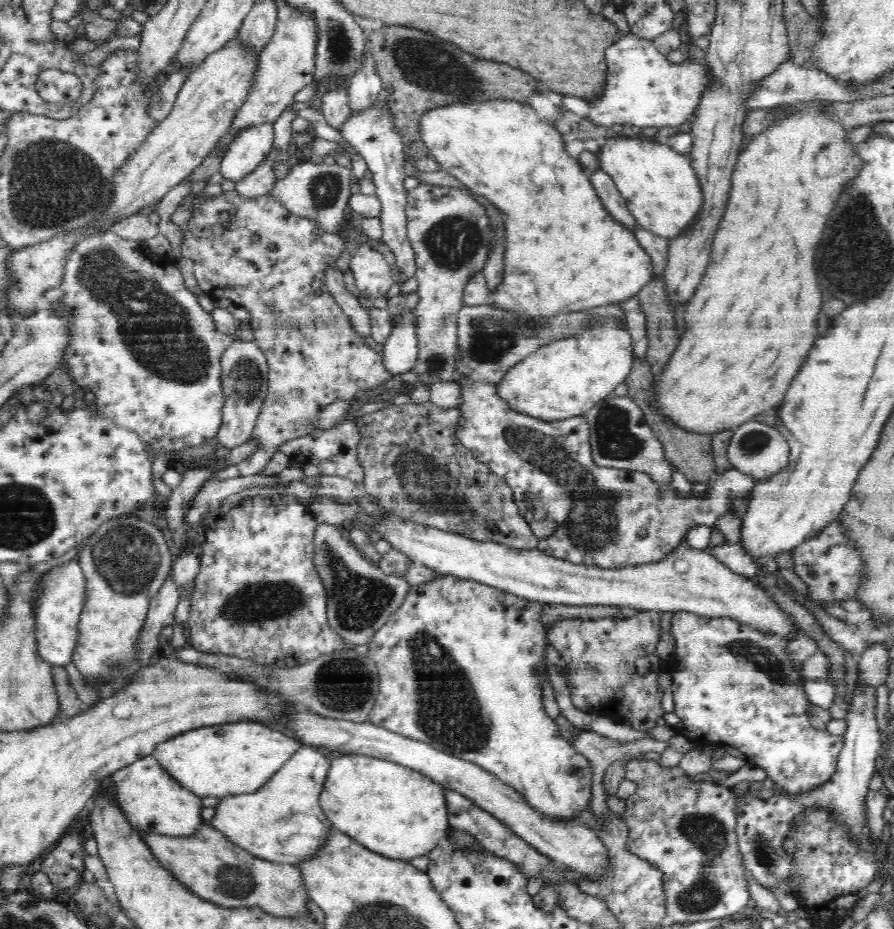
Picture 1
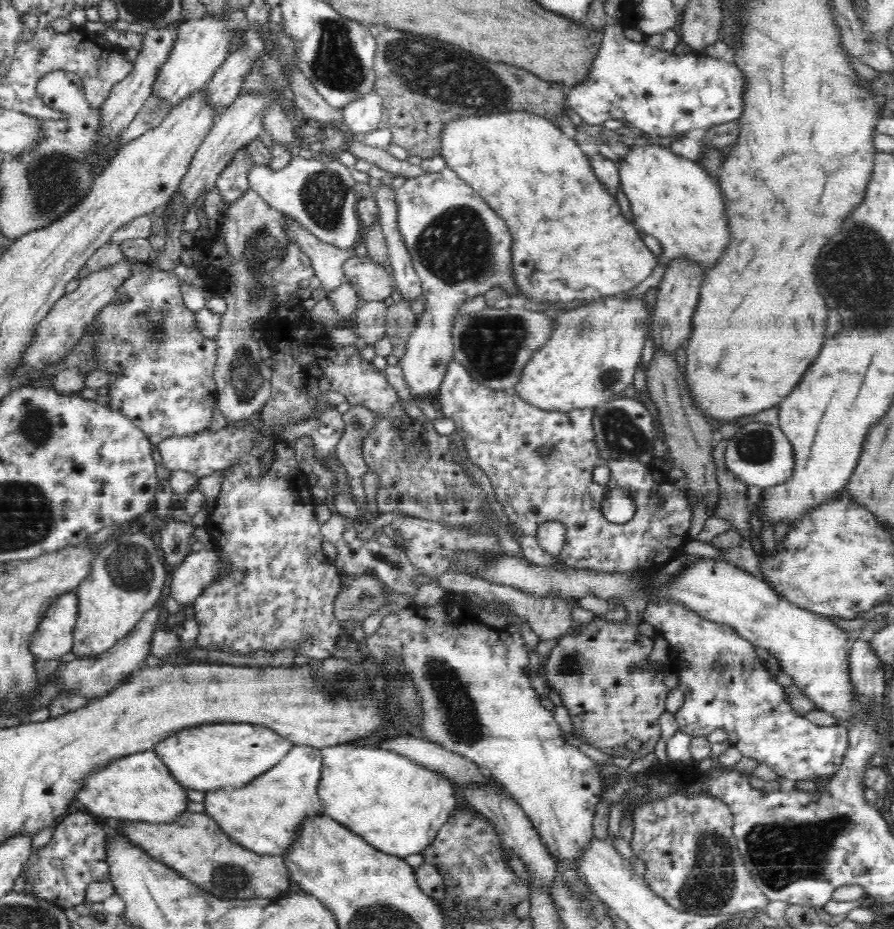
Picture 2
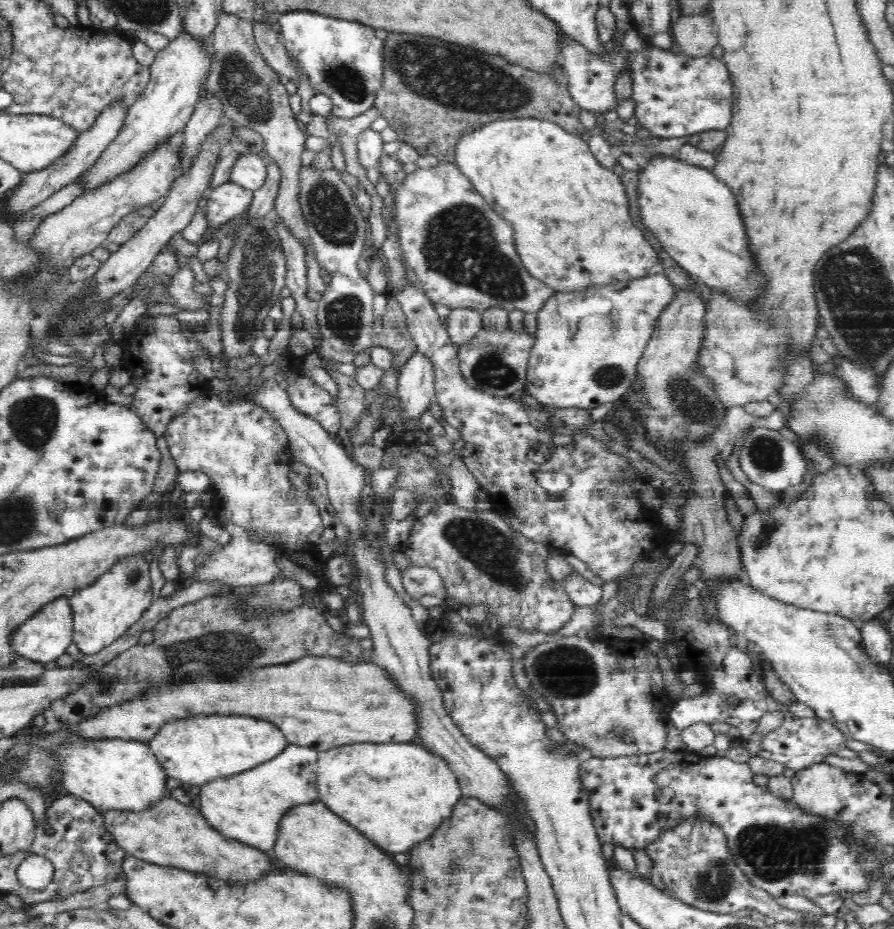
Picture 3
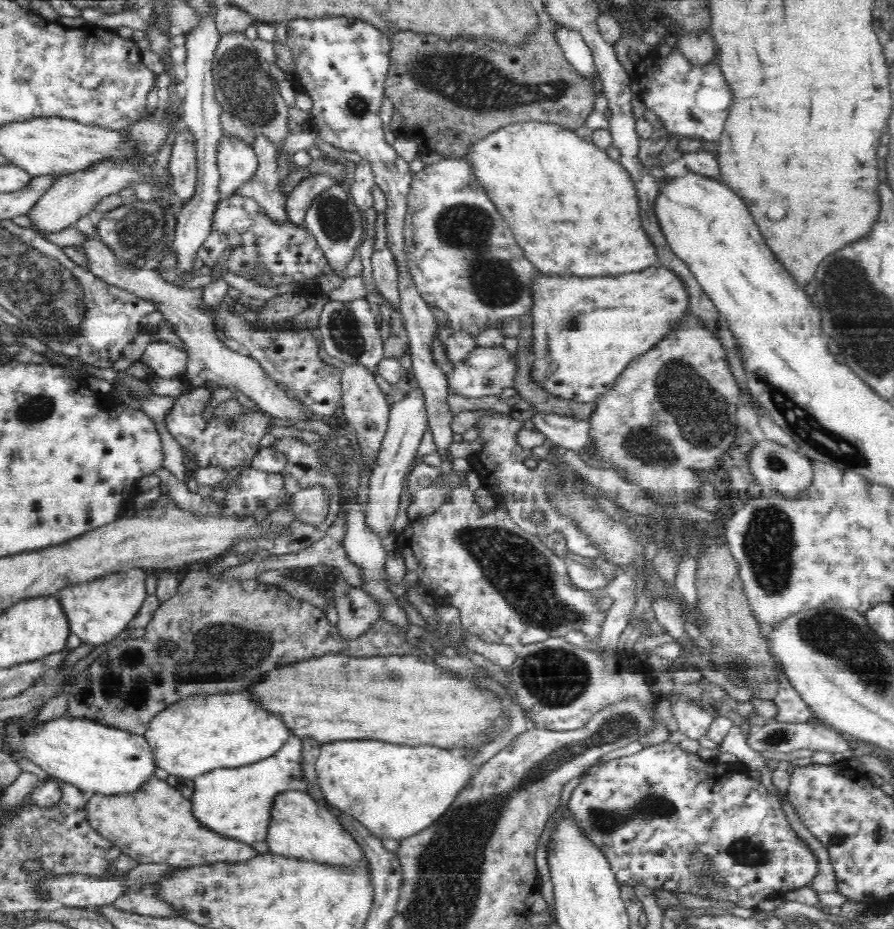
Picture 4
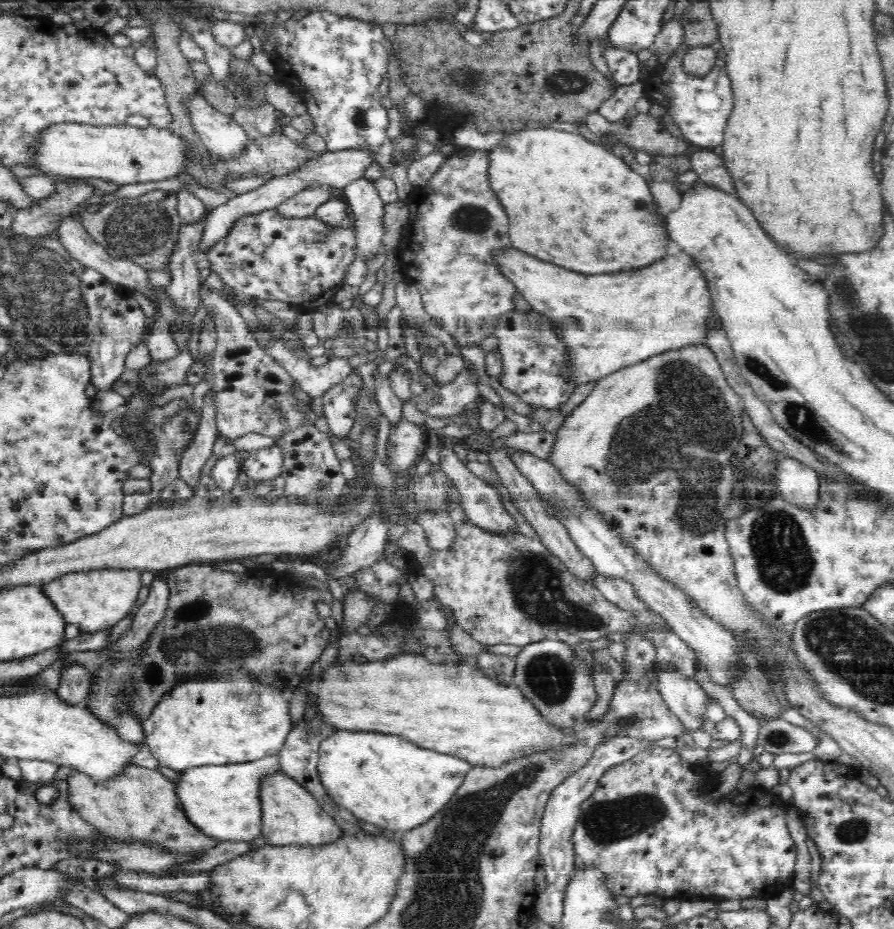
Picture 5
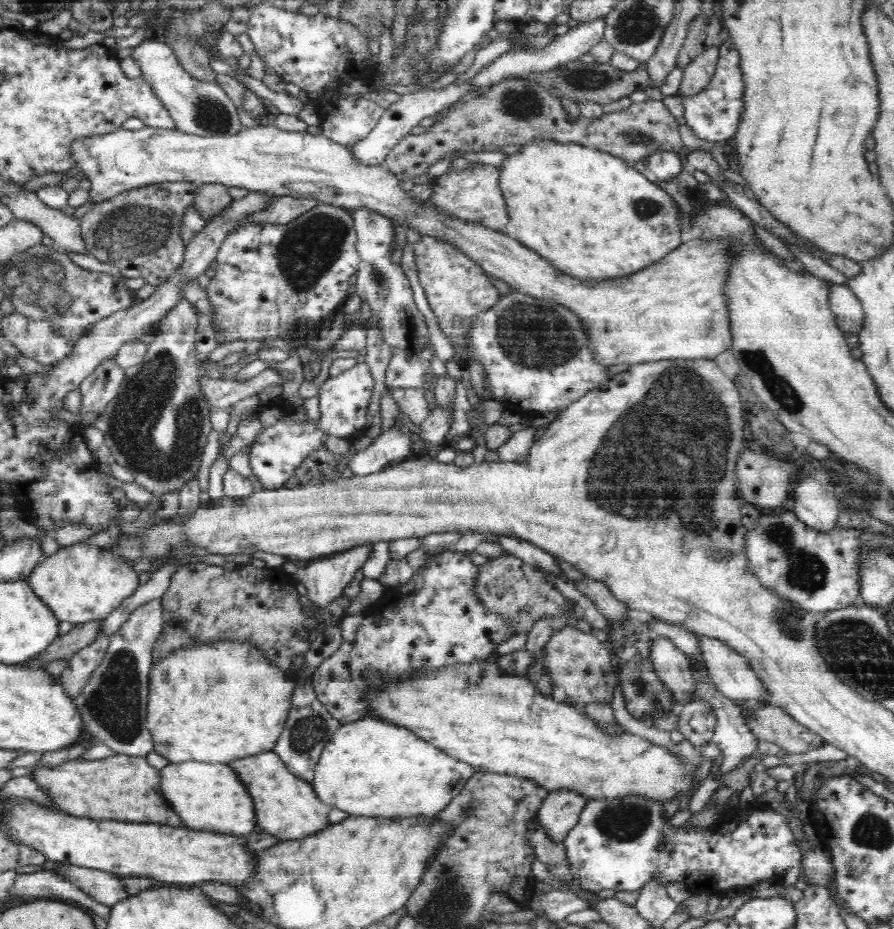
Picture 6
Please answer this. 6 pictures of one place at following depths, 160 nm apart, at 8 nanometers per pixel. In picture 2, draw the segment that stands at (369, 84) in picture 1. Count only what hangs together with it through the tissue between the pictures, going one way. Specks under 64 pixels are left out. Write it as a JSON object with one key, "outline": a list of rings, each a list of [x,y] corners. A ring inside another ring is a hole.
{"outline":[[[375,90],[360,96],[341,111],[351,132],[366,133],[383,126],[380,95]]]}

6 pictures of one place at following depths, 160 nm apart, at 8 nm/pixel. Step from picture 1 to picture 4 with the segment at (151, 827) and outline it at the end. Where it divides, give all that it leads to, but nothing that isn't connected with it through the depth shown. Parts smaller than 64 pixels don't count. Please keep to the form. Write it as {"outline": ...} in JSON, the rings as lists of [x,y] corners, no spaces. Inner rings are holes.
{"outline":[[[62,716],[54,720],[38,721],[30,732],[18,732],[18,720],[14,718],[4,728],[6,744],[20,750],[59,782],[74,784],[83,793],[100,793],[102,796],[118,796],[137,792],[154,775],[156,763],[148,741],[144,735],[98,724],[87,717]]]}

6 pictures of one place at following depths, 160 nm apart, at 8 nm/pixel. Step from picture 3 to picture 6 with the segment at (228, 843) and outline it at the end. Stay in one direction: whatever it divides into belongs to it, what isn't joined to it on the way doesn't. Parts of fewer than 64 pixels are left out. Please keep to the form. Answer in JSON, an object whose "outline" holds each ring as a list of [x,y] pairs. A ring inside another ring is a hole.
{"outline":[[[117,754],[100,760],[78,759],[65,761],[60,765],[34,765],[30,773],[36,779],[38,787],[42,787],[52,803],[63,812],[71,813],[72,816],[84,816],[91,820],[118,820],[135,821],[146,824],[168,824],[172,828],[184,826],[184,822],[172,812],[172,807],[168,806],[160,788],[160,771],[154,768],[145,757],[128,756]]]}

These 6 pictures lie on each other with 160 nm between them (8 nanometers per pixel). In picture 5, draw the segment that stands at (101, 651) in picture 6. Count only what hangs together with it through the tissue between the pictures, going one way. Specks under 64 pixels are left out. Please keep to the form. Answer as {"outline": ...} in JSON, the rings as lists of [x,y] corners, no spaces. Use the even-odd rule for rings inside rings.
{"outline":[[[72,664],[60,678],[57,695],[68,704],[81,704],[89,694],[91,677],[82,665]]]}

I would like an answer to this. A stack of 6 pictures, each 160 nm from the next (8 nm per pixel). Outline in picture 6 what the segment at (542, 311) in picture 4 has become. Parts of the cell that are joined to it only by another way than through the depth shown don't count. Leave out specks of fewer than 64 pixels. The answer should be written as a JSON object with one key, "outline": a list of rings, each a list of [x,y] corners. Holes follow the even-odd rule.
{"outline":[[[275,124],[260,125],[244,129],[234,136],[207,137],[186,134],[181,130],[143,127],[139,130],[118,131],[107,135],[94,135],[71,144],[73,166],[90,180],[90,192],[95,202],[111,199],[120,192],[132,190],[152,183],[191,182],[220,183],[226,186],[242,186],[249,191],[272,193],[274,196],[290,196],[297,199],[313,198],[317,202],[355,209],[366,207],[388,218],[396,218],[400,224],[410,224],[422,234],[430,234],[438,239],[446,239],[458,251],[468,255],[480,265],[488,275],[504,280],[510,287],[519,289],[542,300],[556,301],[575,312],[583,321],[589,336],[590,347],[594,350],[600,365],[634,365],[662,359],[714,360],[731,347],[732,335],[724,283],[733,259],[733,242],[729,240],[705,240],[696,238],[682,243],[675,251],[669,252],[660,262],[652,264],[628,280],[572,280],[546,262],[530,247],[508,236],[506,232],[496,232],[475,221],[450,220],[440,216],[436,210],[424,210],[418,202],[412,202],[406,192],[402,192],[398,180],[390,174],[386,166],[366,165],[356,161],[351,147],[336,144],[327,136],[312,135],[306,131],[288,132]]]}

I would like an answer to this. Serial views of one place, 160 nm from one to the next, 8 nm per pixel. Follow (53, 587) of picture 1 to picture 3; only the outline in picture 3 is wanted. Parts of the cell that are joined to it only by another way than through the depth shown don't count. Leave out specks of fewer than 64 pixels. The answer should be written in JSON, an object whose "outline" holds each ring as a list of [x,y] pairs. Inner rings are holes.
{"outline":[[[68,596],[56,598],[44,604],[38,612],[33,613],[28,620],[24,621],[24,624],[17,626],[17,630],[9,638],[12,650],[25,659],[50,664],[59,656],[66,654],[66,648],[73,643],[72,618],[72,607],[70,607]]]}

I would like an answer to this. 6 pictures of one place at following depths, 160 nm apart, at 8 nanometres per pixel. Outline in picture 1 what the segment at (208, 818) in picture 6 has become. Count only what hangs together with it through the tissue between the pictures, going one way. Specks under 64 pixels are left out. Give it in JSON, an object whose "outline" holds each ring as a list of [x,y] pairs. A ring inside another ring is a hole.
{"outline":[[[302,745],[302,748],[293,753],[292,758],[256,792],[220,797],[221,801],[215,807],[214,818],[210,823],[233,844],[261,860],[298,867],[302,861],[308,861],[317,854],[318,849],[325,844],[326,837],[330,832],[330,826],[324,826],[326,816],[324,816],[323,808],[319,803],[329,768],[329,754]],[[294,814],[300,814],[304,818],[310,816],[310,818],[318,820],[320,824],[306,822],[306,826],[312,828],[312,832],[300,834],[300,832],[304,832],[304,824],[288,822]],[[320,828],[324,830],[322,840],[318,840]]]}

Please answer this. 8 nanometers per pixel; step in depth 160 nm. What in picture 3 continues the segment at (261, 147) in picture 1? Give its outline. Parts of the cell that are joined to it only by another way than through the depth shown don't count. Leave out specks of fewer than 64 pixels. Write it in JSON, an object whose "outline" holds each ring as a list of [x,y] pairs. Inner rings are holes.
{"outline":[[[230,181],[214,188],[207,198],[206,216],[208,227],[200,241],[205,242],[212,236],[219,236],[219,226],[238,218],[246,212],[252,199],[253,191]]]}

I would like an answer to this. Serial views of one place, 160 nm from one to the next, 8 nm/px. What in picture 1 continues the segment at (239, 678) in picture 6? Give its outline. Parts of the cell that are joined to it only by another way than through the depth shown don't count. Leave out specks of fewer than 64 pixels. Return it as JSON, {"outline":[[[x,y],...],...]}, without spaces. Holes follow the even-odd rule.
{"outline":[[[254,721],[198,727],[157,744],[152,756],[184,788],[199,797],[226,797],[256,792],[266,784],[302,744],[291,734]]]}

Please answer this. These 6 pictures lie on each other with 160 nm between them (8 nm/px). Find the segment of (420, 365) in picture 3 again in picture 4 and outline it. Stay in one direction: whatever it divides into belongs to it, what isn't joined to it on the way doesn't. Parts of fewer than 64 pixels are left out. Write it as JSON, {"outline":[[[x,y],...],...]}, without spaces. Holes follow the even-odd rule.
{"outline":[[[420,388],[416,392],[408,393],[408,396],[398,401],[389,410],[387,432],[377,456],[377,463],[370,472],[369,500],[364,510],[366,525],[374,533],[382,535],[382,538],[394,532],[392,527],[396,518],[398,504],[400,504],[400,496],[406,490],[406,480],[409,472],[418,462],[414,461],[414,456],[416,450],[418,450],[420,440],[422,440],[422,436],[426,432],[426,426],[428,426],[428,420],[425,397]]]}

